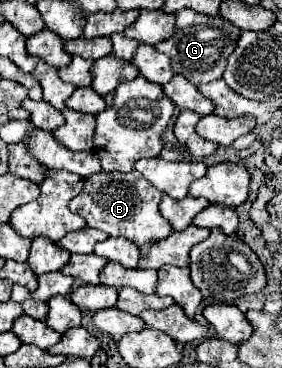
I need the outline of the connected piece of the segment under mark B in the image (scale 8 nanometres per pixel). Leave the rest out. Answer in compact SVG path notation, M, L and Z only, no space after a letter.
M138 171L130 173L96 173L84 179L84 187L78 197L70 201L70 211L86 219L88 227L100 229L110 237L126 237L136 245L166 239L172 233L170 223L160 215L158 205L164 193L146 181Z

